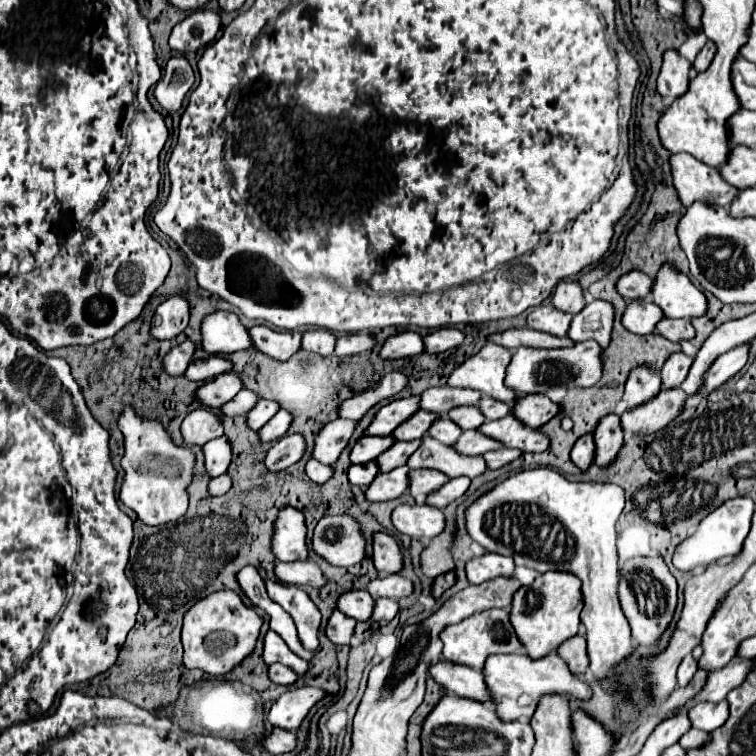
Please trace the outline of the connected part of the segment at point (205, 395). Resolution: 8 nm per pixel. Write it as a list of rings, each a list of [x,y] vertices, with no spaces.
[[[231,372],[231,374],[223,374],[213,378],[209,384],[201,386],[197,392],[197,400],[203,400],[205,406],[209,408],[219,408],[223,406],[227,400],[235,398],[235,394],[243,388],[243,382],[239,378],[239,374]]]

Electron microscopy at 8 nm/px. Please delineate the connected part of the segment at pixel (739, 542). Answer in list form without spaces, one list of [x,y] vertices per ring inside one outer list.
[[[731,498],[731,500],[727,500],[725,504],[715,508],[707,518],[701,520],[699,530],[693,536],[689,536],[681,546],[677,546],[677,550],[673,554],[673,564],[679,570],[689,572],[699,564],[715,562],[715,560],[723,558],[723,556],[739,554],[741,546],[743,546],[743,540],[749,534],[753,512],[755,512],[753,498]]]

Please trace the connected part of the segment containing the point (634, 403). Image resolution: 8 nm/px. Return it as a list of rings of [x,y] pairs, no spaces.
[[[647,366],[635,368],[625,384],[625,394],[623,394],[623,400],[627,402],[627,410],[637,408],[647,400],[653,400],[655,392],[661,392],[659,374],[651,372]]]

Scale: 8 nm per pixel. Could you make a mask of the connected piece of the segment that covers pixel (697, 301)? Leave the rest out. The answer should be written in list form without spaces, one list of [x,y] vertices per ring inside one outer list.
[[[673,264],[661,266],[651,296],[667,318],[699,318],[707,314],[705,294],[685,274],[677,272]]]

